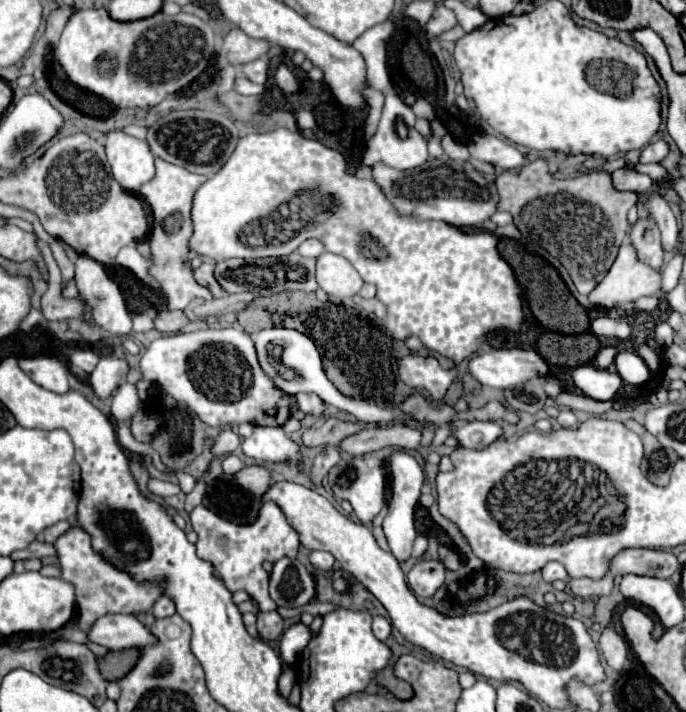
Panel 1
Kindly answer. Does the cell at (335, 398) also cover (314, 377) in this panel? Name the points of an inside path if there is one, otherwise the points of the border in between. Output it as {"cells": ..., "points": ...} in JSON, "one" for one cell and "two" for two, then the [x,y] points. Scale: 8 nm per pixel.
{"cells":"one","points":[[324,388]]}

